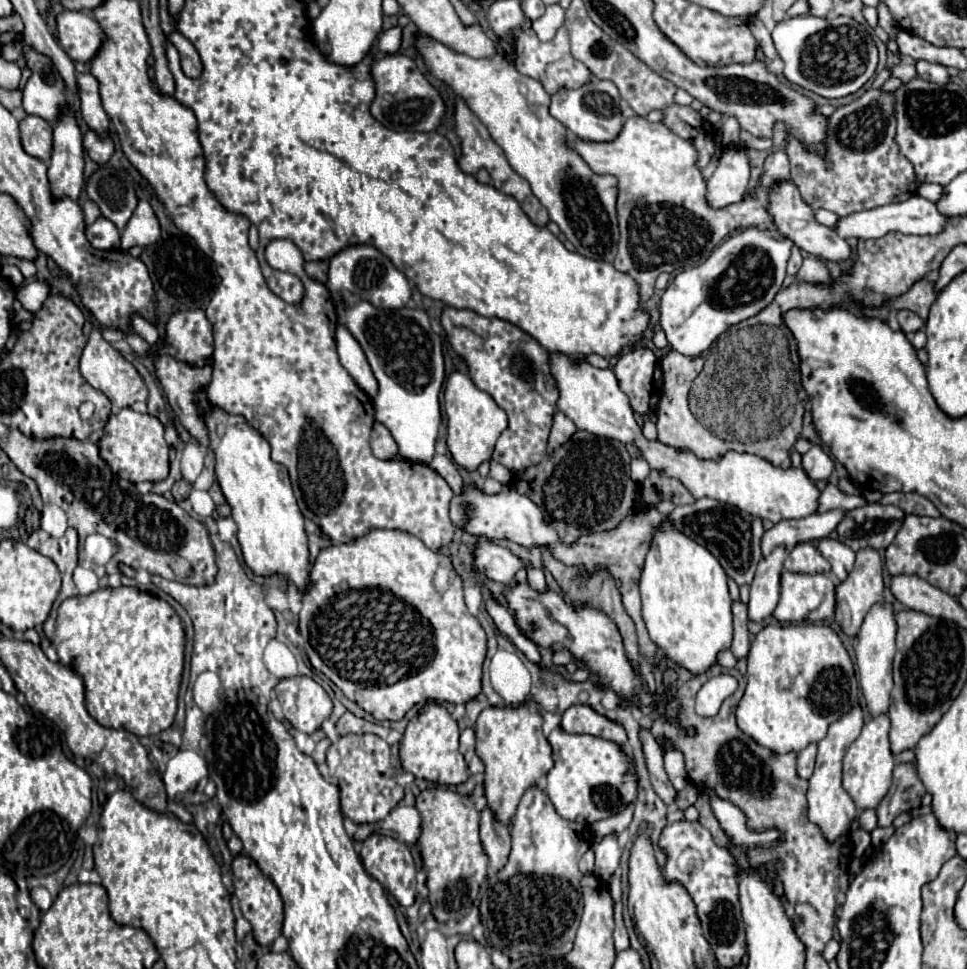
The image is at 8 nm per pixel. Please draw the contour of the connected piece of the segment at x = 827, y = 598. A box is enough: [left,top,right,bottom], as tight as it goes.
[775,571,835,623]

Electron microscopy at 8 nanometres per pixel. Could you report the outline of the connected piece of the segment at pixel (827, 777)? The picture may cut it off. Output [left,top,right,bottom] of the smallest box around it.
[807,705,863,841]

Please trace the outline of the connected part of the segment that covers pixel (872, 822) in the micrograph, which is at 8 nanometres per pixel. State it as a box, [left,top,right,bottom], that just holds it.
[859,809,877,833]

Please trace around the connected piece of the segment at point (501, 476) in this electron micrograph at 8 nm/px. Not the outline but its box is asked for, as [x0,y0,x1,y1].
[489,461,513,485]

